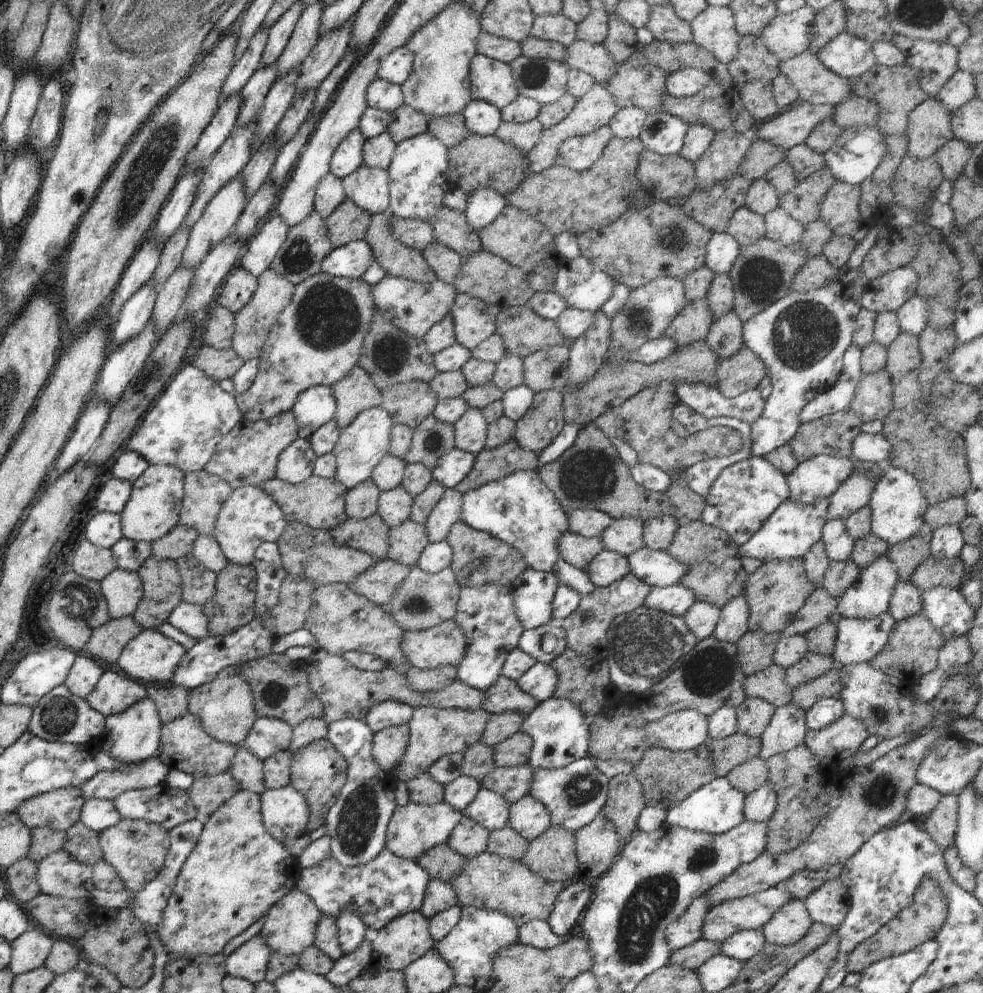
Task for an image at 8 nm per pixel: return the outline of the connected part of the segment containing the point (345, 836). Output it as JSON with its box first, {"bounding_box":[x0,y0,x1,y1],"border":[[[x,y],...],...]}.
{"bounding_box":[325,718,397,867],"border":[[[345,718],[327,723],[326,738],[347,760],[347,781],[334,806],[328,811],[325,834],[329,836],[331,855],[345,867],[355,867],[376,858],[385,847],[388,823],[396,810],[397,778],[387,773],[372,756],[372,729],[362,720]]]}

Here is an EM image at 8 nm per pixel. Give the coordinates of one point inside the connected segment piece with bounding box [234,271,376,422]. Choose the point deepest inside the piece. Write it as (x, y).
(316, 340)

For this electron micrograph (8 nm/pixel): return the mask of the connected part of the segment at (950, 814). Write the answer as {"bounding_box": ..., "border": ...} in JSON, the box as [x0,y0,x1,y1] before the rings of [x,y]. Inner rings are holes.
{"bounding_box":[924,795,957,850],"border":[[[943,795],[936,808],[926,818],[924,826],[925,831],[942,850],[954,845],[957,829],[957,796]]]}

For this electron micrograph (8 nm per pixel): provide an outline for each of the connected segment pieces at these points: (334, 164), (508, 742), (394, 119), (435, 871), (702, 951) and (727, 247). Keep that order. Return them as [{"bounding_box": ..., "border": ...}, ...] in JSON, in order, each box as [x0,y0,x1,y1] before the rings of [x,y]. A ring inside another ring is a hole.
[{"bounding_box":[330,129,365,179],"border":[[[354,129],[338,145],[330,161],[330,173],[343,179],[356,172],[363,165],[363,144],[365,138],[360,129]]]},{"bounding_box":[493,730,533,767],"border":[[[521,730],[509,736],[493,747],[493,759],[496,767],[515,767],[528,764],[533,740]]]},{"bounding_box":[387,103,428,143],"border":[[[406,103],[391,112],[390,116],[391,119],[389,120],[387,131],[395,143],[428,131],[427,116]]]},{"bounding_box":[414,842,466,882],"border":[[[447,842],[432,847],[414,859],[431,879],[440,879],[444,882],[450,882],[451,878],[457,875],[465,860],[466,858],[452,850]]]},{"bounding_box":[667,938,720,972],"border":[[[701,938],[694,944],[685,946],[677,951],[671,951],[667,964],[698,972],[699,968],[707,960],[720,953],[718,943]]]},{"bounding_box":[705,233,740,275],"border":[[[713,233],[705,248],[705,265],[716,275],[735,266],[740,245],[730,233]]]}]

